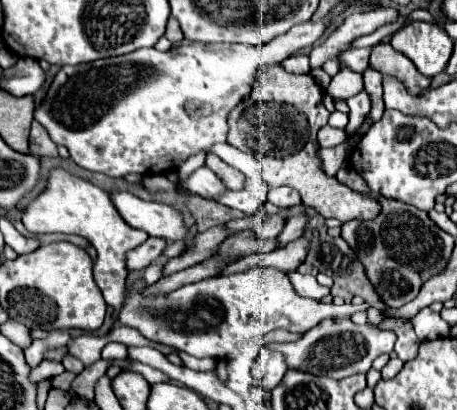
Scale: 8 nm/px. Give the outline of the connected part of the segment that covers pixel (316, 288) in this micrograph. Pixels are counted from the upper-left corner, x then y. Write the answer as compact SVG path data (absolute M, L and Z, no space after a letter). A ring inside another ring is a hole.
M289 272L287 274L289 280L293 282L295 290L299 296L305 296L305 298L313 298L313 300L319 300L323 296L329 294L329 288L321 286L315 276L305 276L305 274L297 274L297 272Z

